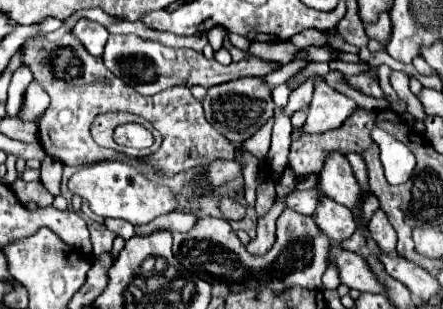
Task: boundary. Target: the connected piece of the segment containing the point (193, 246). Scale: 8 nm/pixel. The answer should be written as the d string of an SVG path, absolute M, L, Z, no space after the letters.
M285 208L279 216L277 240L265 256L251 256L243 252L239 238L233 234L231 226L221 218L201 216L189 232L173 234L173 254L177 256L177 260L195 276L209 280L215 286L223 282L223 286L231 292L245 292L257 286L269 286L275 292L281 292L281 288L289 288L289 284L319 290L321 276L329 264L329 248L331 238L327 238L319 230L313 216L299 214L291 208Z

